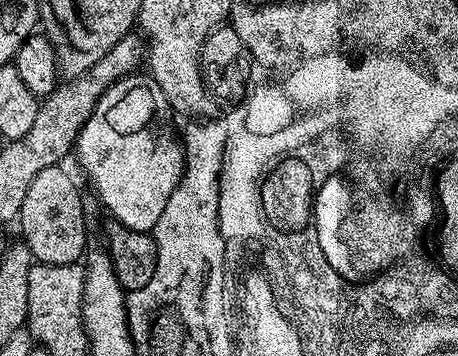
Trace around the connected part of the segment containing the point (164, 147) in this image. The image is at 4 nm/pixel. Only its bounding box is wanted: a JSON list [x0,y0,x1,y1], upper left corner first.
[74,73,184,232]

